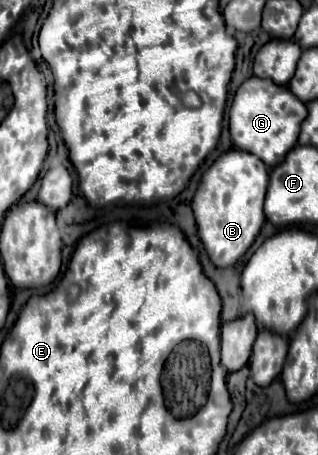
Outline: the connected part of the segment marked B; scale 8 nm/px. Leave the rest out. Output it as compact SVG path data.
M232 148L216 158L204 172L192 200L192 210L200 240L216 266L236 264L252 246L264 224L264 194L268 186L268 168L250 152Z

